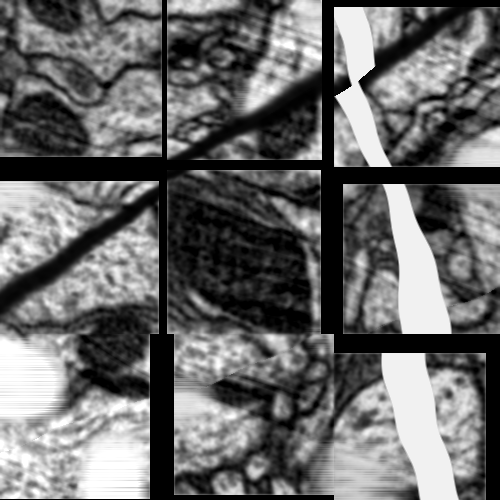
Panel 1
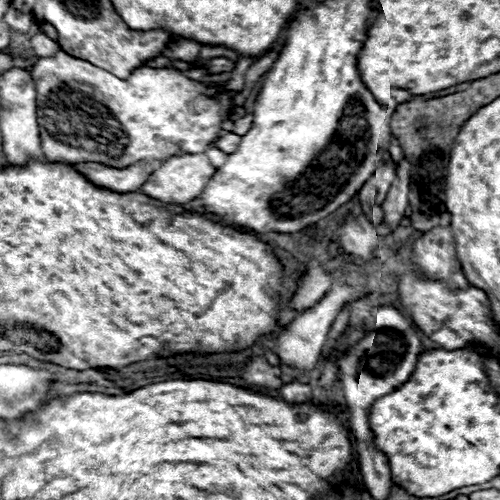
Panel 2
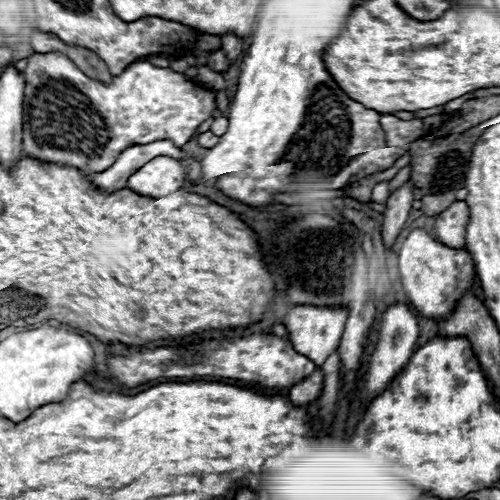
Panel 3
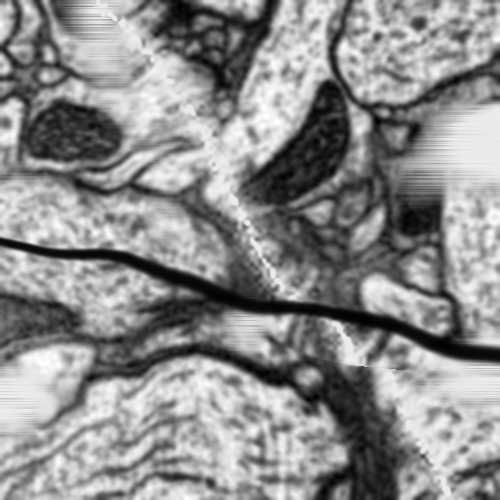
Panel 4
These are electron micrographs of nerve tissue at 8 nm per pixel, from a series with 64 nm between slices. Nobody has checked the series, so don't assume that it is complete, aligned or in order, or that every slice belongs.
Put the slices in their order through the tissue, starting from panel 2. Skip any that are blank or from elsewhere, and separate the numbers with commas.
2, 4, 3, 1

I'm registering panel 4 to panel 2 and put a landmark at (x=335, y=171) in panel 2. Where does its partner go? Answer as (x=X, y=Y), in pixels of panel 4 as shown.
(x=304, y=170)

